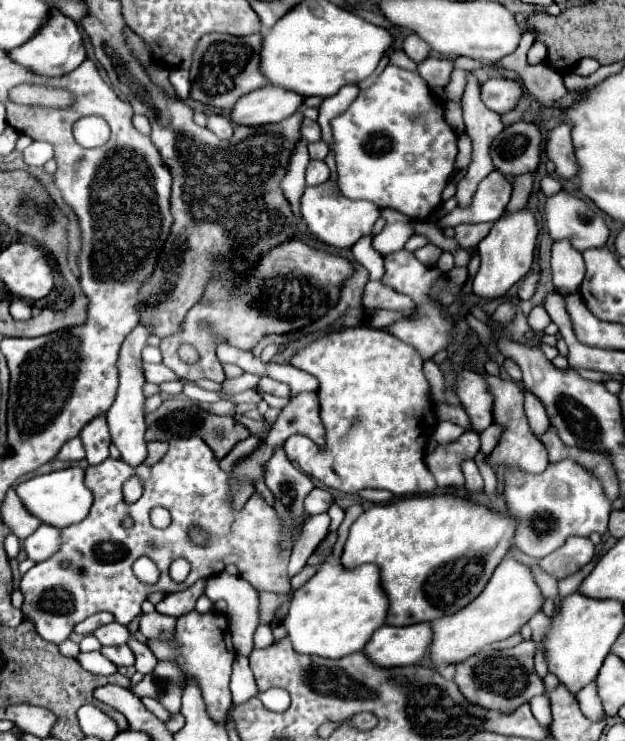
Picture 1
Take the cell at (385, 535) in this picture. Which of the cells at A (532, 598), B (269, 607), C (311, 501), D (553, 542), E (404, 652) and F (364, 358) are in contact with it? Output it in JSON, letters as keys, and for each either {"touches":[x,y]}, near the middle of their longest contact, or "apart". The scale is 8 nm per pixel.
{"A":{"touches":[475,597]},"B":"apart","C":"apart","D":{"touches":[515,527]},"E":{"touches":[406,625]},"F":{"touches":[414,495]}}

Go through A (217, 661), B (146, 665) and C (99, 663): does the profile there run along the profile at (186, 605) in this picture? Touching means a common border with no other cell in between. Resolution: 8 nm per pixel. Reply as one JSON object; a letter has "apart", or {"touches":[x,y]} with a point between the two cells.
{"A":{"touches":[186,613]},"B":"apart","C":"apart"}

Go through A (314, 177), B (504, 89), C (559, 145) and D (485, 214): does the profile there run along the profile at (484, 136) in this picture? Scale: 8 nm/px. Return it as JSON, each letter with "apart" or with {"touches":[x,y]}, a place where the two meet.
{"A":"apart","B":{"touches":[486,105]},"C":"apart","D":{"touches":[476,190]}}

